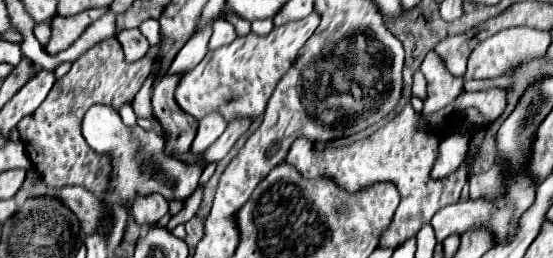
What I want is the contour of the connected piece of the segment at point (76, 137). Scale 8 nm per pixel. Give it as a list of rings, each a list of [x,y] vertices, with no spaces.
[[[112,36],[102,40],[100,44],[96,44],[94,48],[90,48],[86,54],[82,54],[70,68],[70,72],[66,76],[62,76],[60,80],[56,80],[52,92],[48,94],[48,98],[36,108],[34,114],[25,116],[17,125],[21,139],[25,144],[28,157],[34,170],[42,176],[42,180],[46,182],[46,186],[50,188],[64,188],[64,186],[82,186],[88,192],[94,192],[98,196],[102,196],[102,188],[106,188],[106,160],[102,160],[102,156],[96,156],[96,152],[86,144],[86,140],[82,140],[80,134],[80,124],[82,124],[82,116],[86,112],[86,108],[90,108],[92,104],[110,104],[114,110],[118,110],[124,102],[134,100],[134,94],[140,90],[140,86],[144,84],[144,80],[148,78],[148,74],[152,72],[154,60],[146,56],[146,60],[142,62],[126,62],[124,52],[120,42]]]

